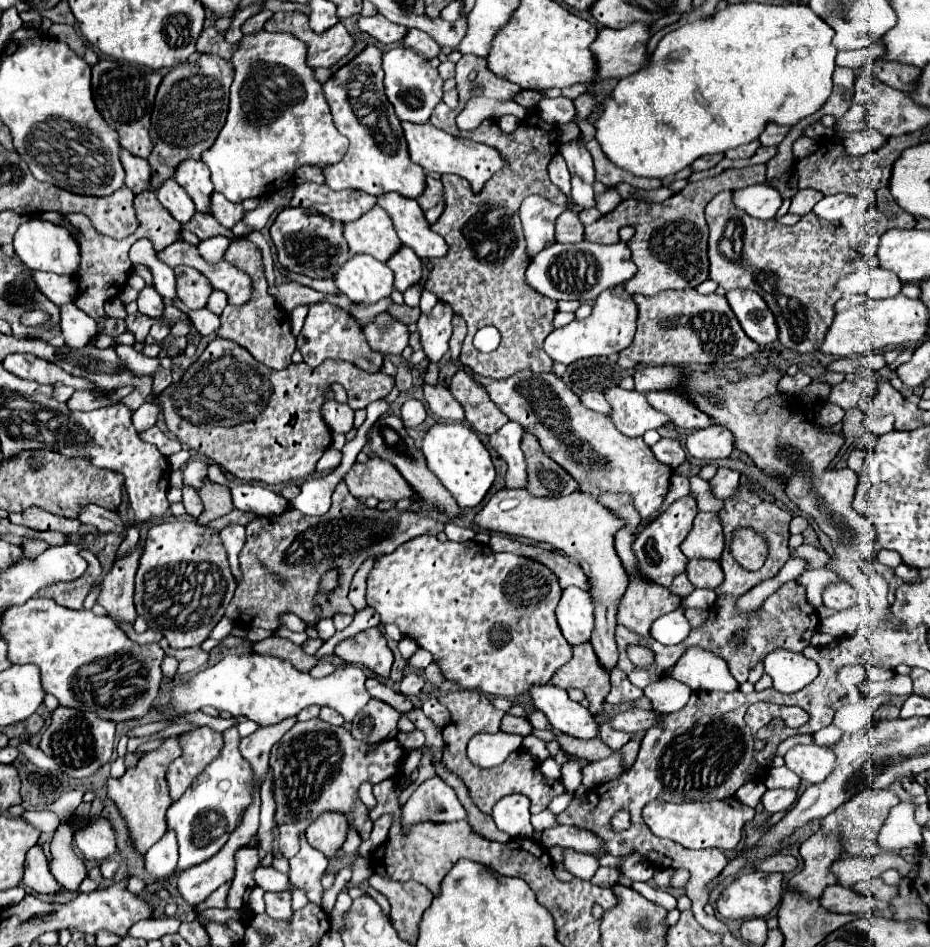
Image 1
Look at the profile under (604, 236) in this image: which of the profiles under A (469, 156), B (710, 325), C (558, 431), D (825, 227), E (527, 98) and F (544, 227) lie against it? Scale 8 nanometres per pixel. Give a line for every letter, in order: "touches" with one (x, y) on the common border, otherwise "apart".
A: apart
B: touches (663, 290)
C: apart
D: touches (708, 228)
E: apart
F: apart

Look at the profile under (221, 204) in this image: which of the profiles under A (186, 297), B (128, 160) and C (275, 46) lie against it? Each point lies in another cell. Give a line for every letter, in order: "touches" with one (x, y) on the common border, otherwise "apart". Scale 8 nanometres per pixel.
A: apart
B: apart
C: touches (227, 198)

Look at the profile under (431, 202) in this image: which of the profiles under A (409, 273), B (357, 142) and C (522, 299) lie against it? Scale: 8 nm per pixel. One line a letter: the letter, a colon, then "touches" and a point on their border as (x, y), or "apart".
A: apart
B: touches (424, 188)
C: touches (442, 203)

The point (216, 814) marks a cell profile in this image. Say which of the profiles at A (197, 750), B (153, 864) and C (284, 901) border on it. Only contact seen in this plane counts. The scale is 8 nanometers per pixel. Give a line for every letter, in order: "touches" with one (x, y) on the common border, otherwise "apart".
A: touches (205, 768)
B: touches (177, 846)
C: apart

